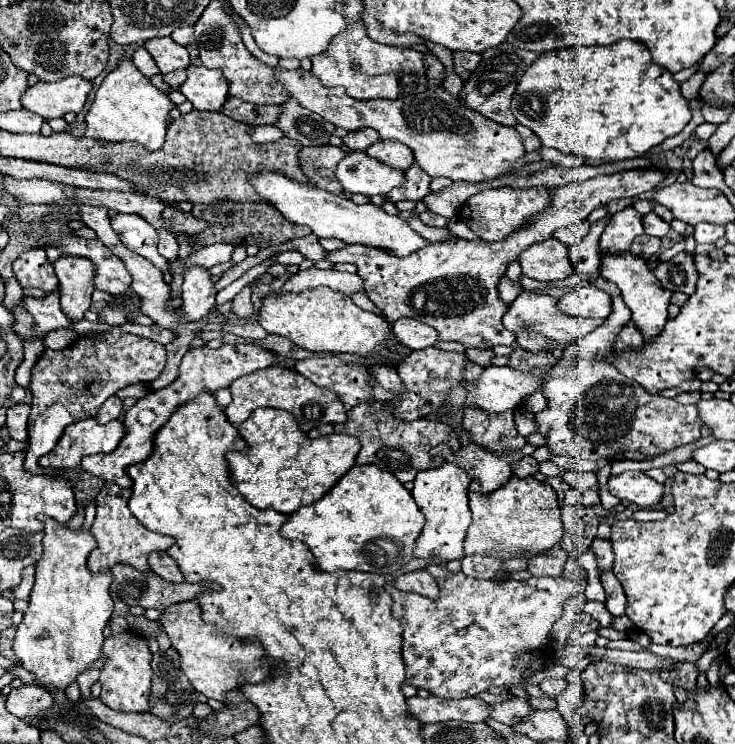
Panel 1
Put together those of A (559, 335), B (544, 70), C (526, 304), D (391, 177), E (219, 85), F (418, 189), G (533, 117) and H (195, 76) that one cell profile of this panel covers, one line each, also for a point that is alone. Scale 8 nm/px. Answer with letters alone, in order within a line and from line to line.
A C
B G
D
E H
F

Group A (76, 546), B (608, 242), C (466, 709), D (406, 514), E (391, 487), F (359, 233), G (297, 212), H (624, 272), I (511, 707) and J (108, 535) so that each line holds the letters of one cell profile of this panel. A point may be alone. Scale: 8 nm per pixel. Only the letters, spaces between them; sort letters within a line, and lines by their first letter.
A
B
C
D E
F G
H
I
J

